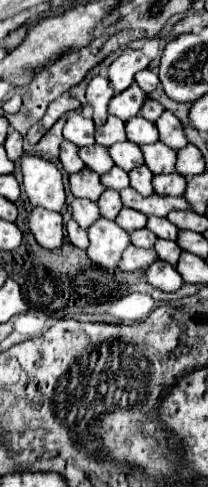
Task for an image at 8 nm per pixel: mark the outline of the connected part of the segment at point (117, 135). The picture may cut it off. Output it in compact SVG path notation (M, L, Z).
M110 116L104 126L96 128L94 138L96 138L96 144L100 144L104 148L110 148L116 142L124 142L126 140L126 136L124 136L124 122Z

